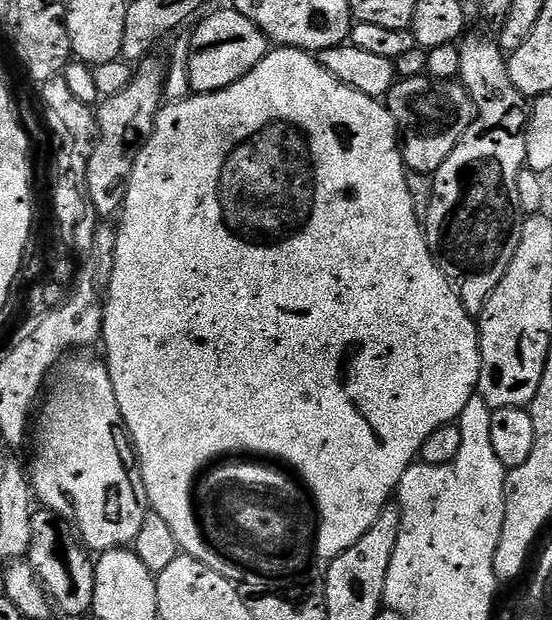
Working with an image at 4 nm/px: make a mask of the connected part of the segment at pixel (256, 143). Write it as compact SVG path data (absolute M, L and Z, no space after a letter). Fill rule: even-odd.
M281 46L267 51L266 57L232 86L219 92L192 94L179 104L166 104L158 113L158 121L154 123L154 133L146 139L146 143L142 145L142 149L134 160L130 182L126 185L126 200L122 203L120 213L122 221L117 221L116 224L118 237L116 238L115 266L112 269L110 286L104 292L101 338L101 343L106 344L104 363L106 369L110 371L112 386L116 390L116 402L120 406L122 420L126 424L126 431L130 433L132 447L138 457L138 468L142 471L147 505L154 514L167 522L172 534L175 535L179 549L185 555L196 558L196 562L204 562L208 570L216 570L220 578L229 580L233 578L236 575L234 568L230 568L230 564L222 564L218 556L210 556L210 552L202 548L202 540L198 540L198 532L194 532L194 520L190 520L190 504L186 504L186 488L190 488L190 476L194 476L194 468L198 468L202 460L210 460L210 456L218 456L218 452L231 452L234 448L250 448L254 452L274 452L274 456L286 456L290 464L298 464L298 468L302 468L302 476L310 480L310 488L318 492L318 504L322 504L324 522L322 523L322 549L318 551L318 560L329 562L340 554L344 554L344 550L351 548L370 529L372 522L380 518L386 505L391 503L392 497L397 493L398 484L404 478L404 474L410 469L410 465L419 459L424 442L428 442L428 438L432 438L432 434L436 434L436 430L440 430L444 425L455 423L461 416L464 406L468 406L470 399L477 393L478 379L482 369L478 325L475 317L468 315L464 310L462 300L450 284L449 278L436 266L432 258L423 221L412 210L412 194L408 190L407 175L408 169L402 162L402 150L398 142L398 127L385 103L368 94L360 94L360 90L352 90L352 86L344 86L344 82L328 74L328 70L324 70L322 63L311 53L304 52L300 48Z

